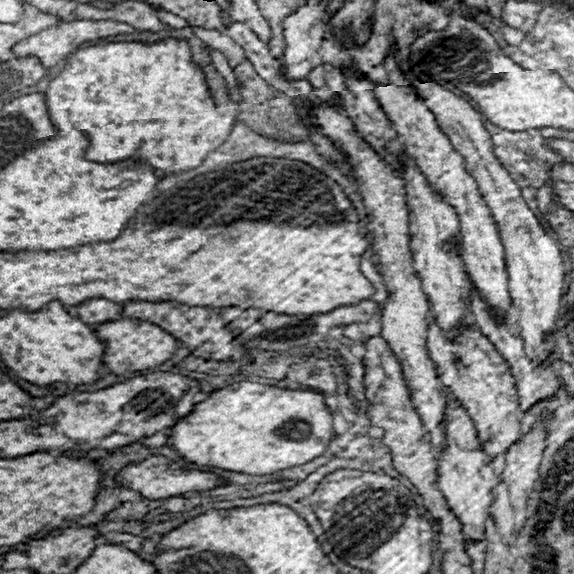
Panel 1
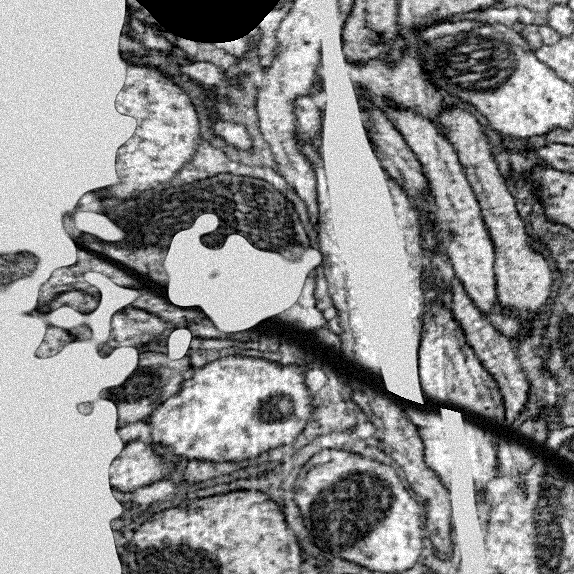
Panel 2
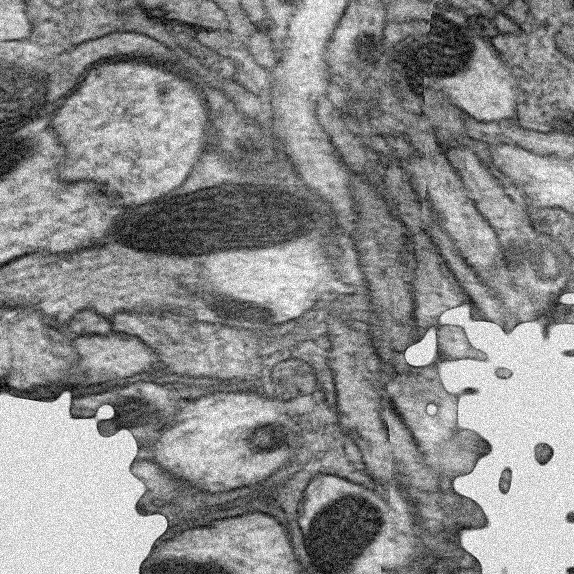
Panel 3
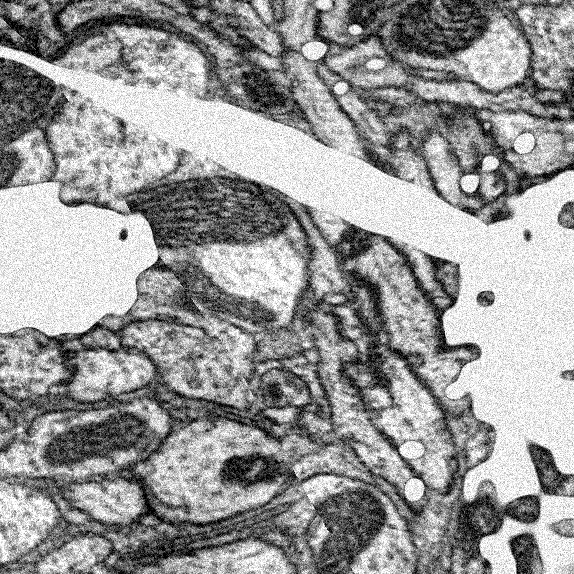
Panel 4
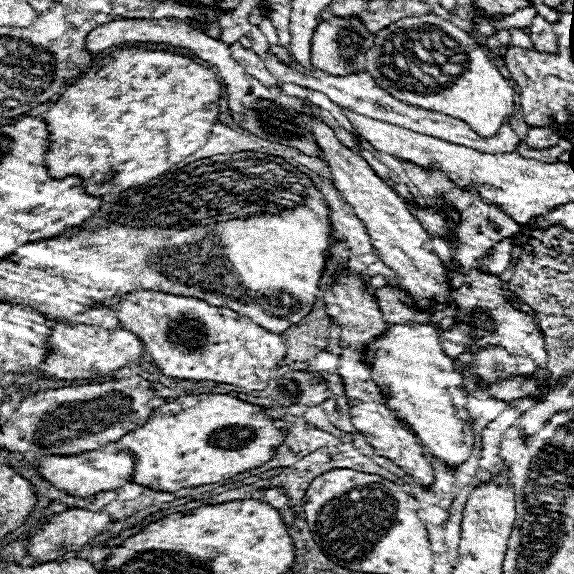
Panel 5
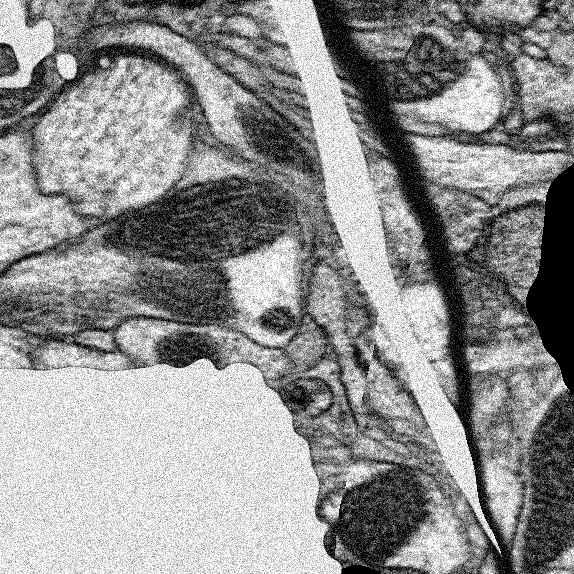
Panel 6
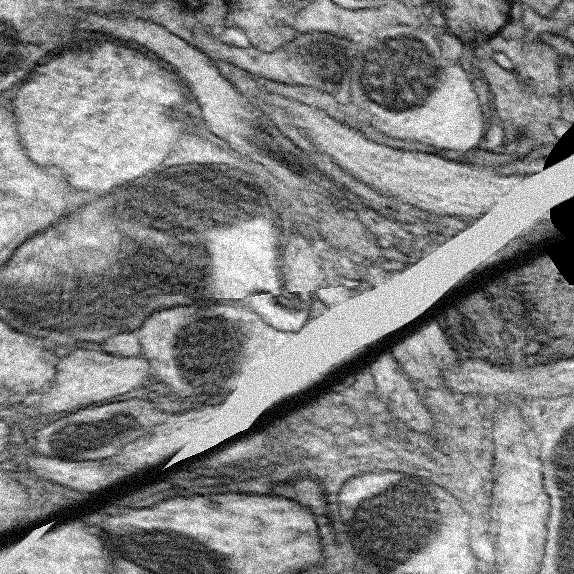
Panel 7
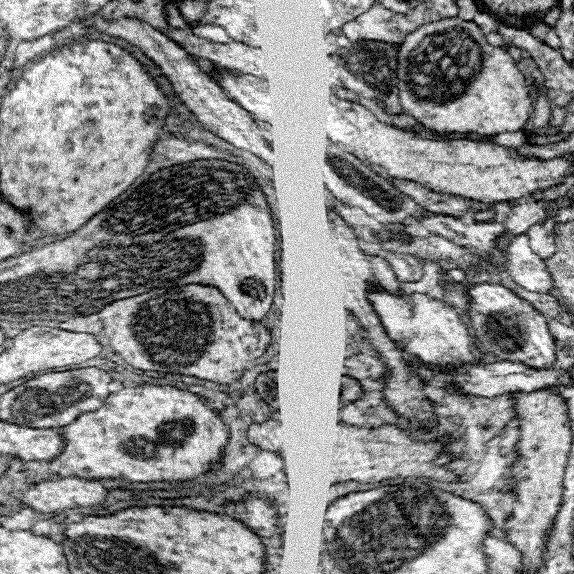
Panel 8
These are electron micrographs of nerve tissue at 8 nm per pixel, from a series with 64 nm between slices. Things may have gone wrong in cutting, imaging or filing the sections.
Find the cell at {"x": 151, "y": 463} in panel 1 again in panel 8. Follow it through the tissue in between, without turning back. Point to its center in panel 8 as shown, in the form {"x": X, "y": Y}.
{"x": 29, "y": 444}

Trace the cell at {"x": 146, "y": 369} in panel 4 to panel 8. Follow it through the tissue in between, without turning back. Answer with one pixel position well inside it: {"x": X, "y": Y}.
{"x": 40, "y": 348}

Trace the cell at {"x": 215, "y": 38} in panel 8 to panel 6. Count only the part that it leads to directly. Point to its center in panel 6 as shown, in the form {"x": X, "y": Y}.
{"x": 243, "y": 24}

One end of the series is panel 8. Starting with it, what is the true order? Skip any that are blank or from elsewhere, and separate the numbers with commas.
8, 7, 6, 5, 4, 3, 2, 1

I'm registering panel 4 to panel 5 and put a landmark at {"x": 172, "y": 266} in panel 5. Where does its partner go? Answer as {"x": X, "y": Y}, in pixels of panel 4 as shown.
{"x": 176, "y": 301}

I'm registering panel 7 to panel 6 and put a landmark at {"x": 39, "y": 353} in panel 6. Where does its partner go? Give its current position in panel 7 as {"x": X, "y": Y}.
{"x": 66, "y": 365}

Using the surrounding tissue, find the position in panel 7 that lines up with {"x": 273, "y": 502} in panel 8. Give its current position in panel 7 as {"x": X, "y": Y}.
{"x": 322, "y": 479}

